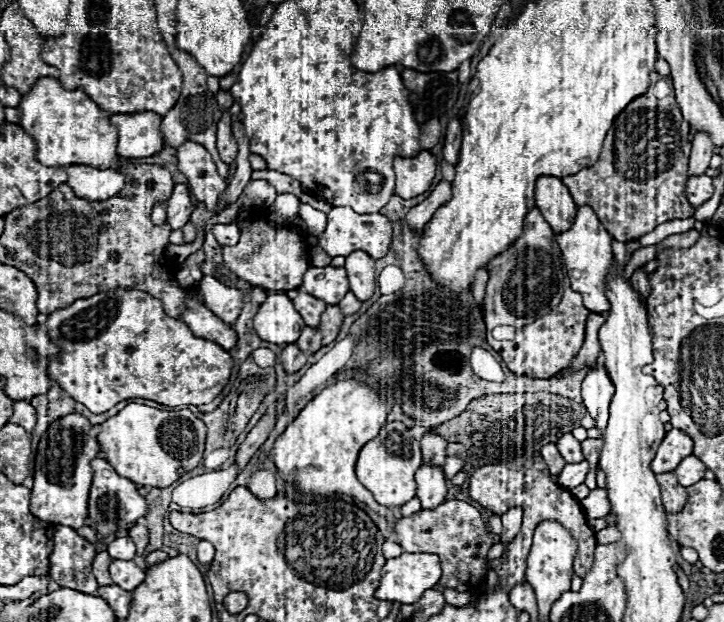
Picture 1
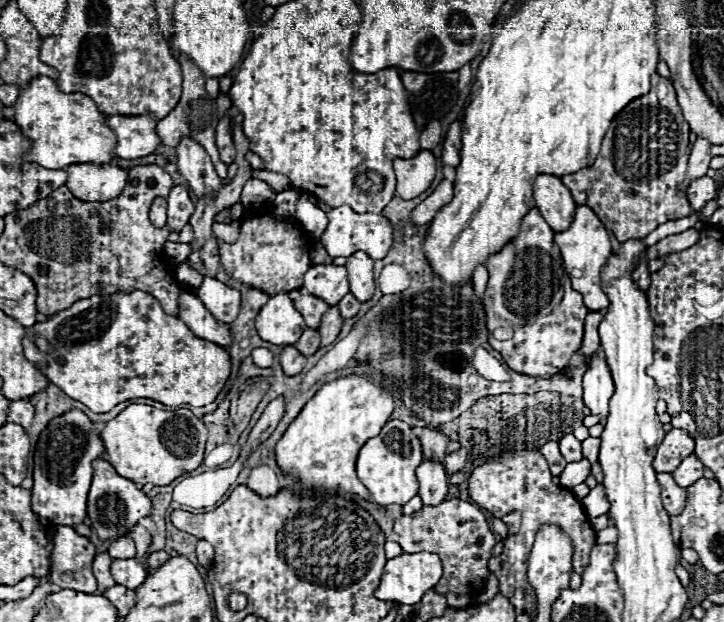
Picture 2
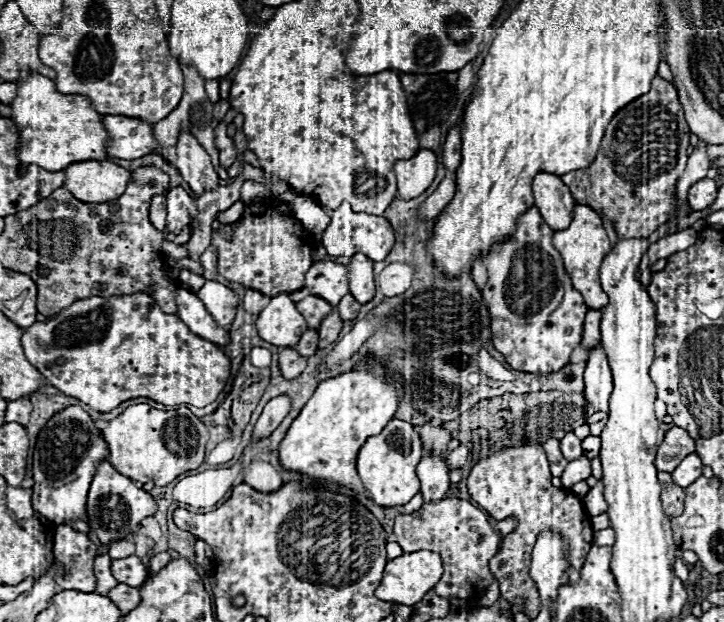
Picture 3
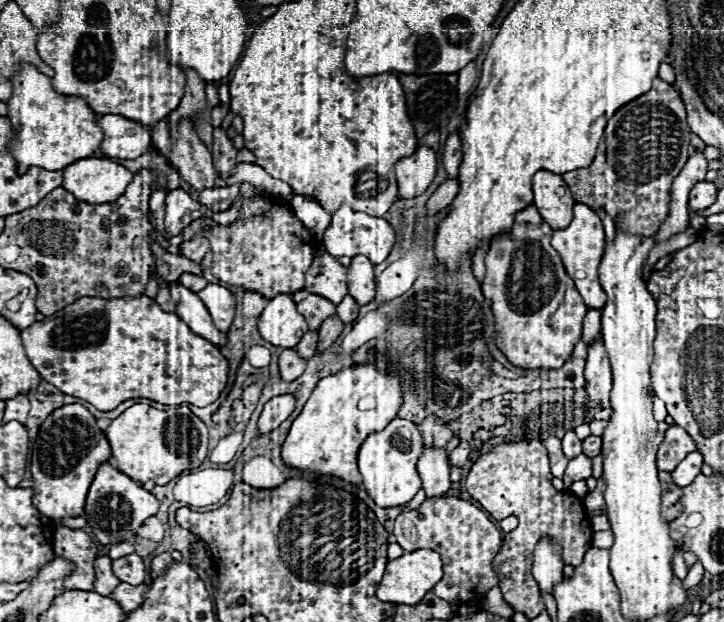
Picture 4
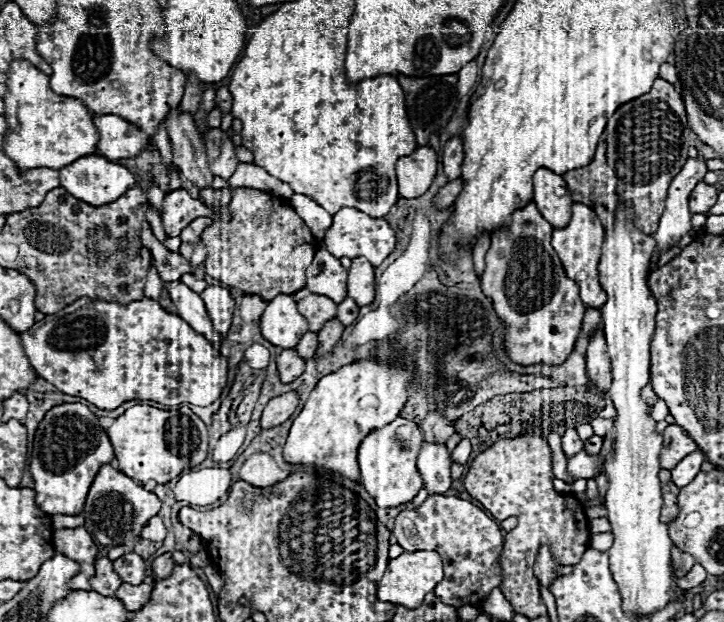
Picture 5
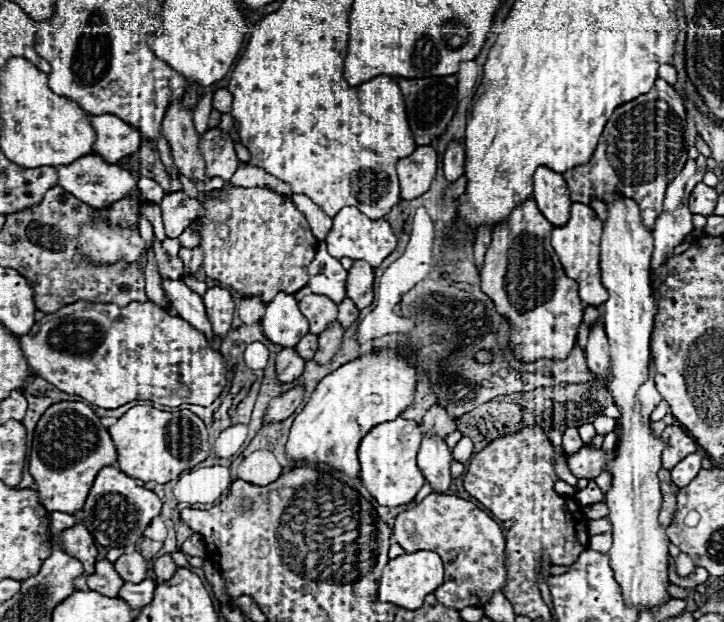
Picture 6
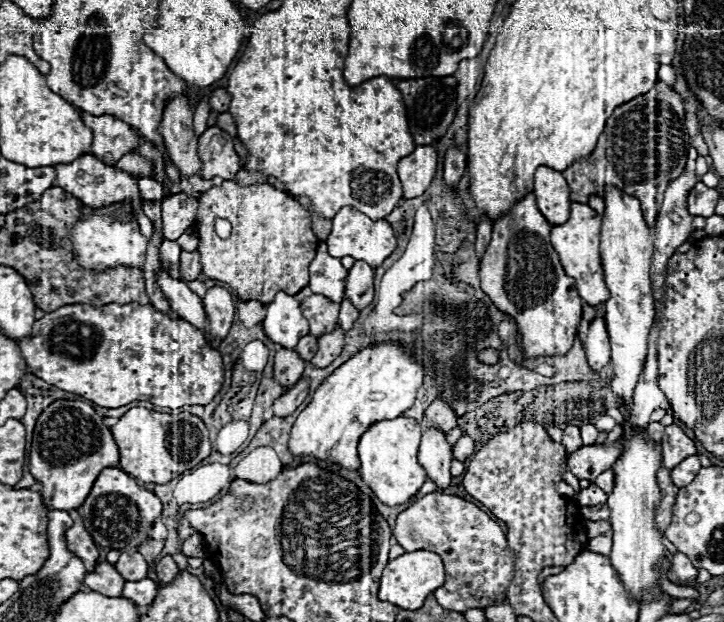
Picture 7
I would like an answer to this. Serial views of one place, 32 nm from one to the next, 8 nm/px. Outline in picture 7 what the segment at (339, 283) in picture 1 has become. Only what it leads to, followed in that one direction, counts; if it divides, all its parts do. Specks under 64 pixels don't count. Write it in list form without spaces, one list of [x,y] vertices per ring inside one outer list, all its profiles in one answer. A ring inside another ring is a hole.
[[[320,242],[316,258],[310,264],[310,290],[314,294],[322,294],[330,298],[332,302],[344,300],[344,280],[348,276],[348,270],[340,264],[338,258],[330,256],[326,252],[326,244]]]

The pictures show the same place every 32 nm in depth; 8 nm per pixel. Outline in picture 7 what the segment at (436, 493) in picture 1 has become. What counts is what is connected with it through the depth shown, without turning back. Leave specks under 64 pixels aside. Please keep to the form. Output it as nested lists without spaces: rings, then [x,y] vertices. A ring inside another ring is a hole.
[[[426,428],[422,432],[418,462],[426,470],[428,480],[432,480],[436,484],[436,490],[444,490],[450,486],[450,480],[452,480],[452,476],[450,476],[452,448],[440,430]]]

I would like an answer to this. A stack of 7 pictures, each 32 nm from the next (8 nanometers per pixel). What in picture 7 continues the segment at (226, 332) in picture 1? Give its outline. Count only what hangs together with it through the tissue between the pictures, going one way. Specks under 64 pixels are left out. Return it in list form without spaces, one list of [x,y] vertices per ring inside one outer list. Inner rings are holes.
[[[158,272],[158,286],[164,292],[166,300],[170,302],[170,308],[186,322],[190,322],[192,326],[196,326],[198,330],[208,330],[208,322],[206,322],[206,312],[204,312],[204,304],[202,298],[196,296],[186,282],[182,280],[174,280],[164,272]]]

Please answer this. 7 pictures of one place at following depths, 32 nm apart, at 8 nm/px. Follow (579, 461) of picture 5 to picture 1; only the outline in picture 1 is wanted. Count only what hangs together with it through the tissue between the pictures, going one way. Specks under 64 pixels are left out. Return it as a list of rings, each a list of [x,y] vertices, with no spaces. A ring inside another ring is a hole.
[[[586,460],[580,464],[566,464],[564,470],[558,474],[558,484],[564,486],[566,490],[572,490],[584,482],[586,474],[588,474],[588,462]]]

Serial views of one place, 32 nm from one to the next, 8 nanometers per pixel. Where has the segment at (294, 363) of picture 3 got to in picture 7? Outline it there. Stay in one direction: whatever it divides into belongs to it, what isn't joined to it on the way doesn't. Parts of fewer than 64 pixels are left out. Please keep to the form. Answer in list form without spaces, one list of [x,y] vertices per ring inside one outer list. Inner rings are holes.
[[[288,348],[276,352],[274,358],[274,378],[280,386],[294,386],[304,372],[304,360]]]

